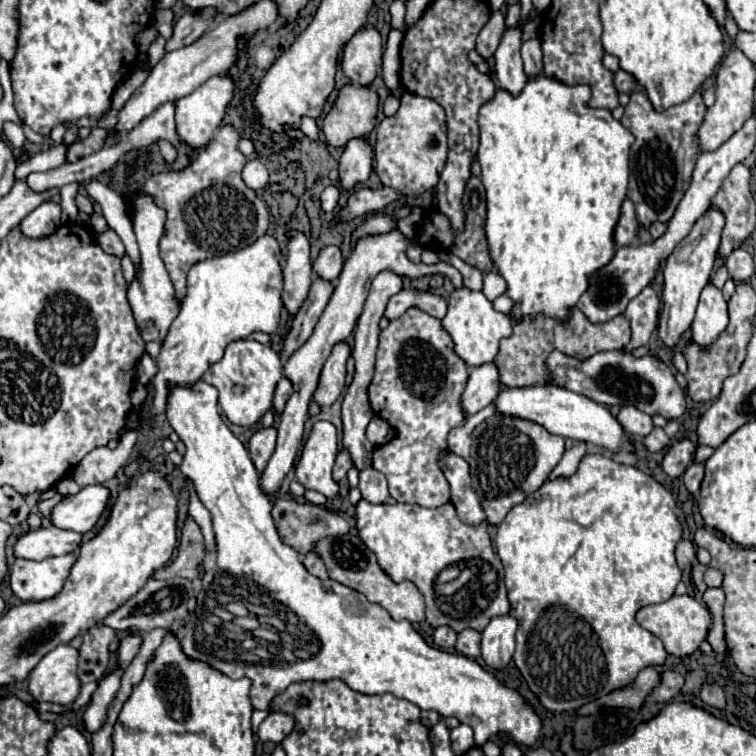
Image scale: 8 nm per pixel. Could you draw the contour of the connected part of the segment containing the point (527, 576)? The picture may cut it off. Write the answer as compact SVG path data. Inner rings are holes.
M587 454L583 458L583 462L579 464L577 474L573 474L571 478L545 482L537 492L529 494L523 504L513 506L511 512L505 516L505 520L497 526L495 546L497 546L499 560L503 562L503 568L505 568L505 584L507 584L507 594L509 594L509 602L511 602L509 614L519 622L517 636L515 636L517 638L517 650L513 654L513 660L515 660L519 672L523 674L523 678L527 680L529 690L539 698L543 708L547 708L551 712L577 710L587 702L593 702L601 696L611 694L611 690L631 686L631 682L635 682L637 674L643 668L663 666L667 662L669 654L663 648L663 642L657 636L653 636L649 630L641 628L635 620L635 614L643 606L669 600L675 594L677 584L681 582L681 570L675 562L675 546L681 540L683 528L681 528L681 523L675 514L677 508L675 503L676 501L673 500L669 490L665 490L655 478L647 476L639 468L617 464L617 462L613 462L605 456L599 456L599 454Z

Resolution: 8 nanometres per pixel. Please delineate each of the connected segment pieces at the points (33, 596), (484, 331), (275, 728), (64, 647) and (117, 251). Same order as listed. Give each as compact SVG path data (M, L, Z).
M75 554L61 558L45 558L41 562L17 558L11 568L11 590L21 600L47 600L61 592L69 570L75 562Z
M459 288L449 298L449 308L445 318L441 320L443 328L449 332L449 336L455 342L455 354L465 360L469 368L483 366L495 360L499 340L507 338L511 334L511 320L509 316L493 310L493 304L483 296L483 292L473 292L469 288Z
M269 712L269 716L261 722L257 736L267 742L275 742L279 744L283 738L287 738L291 734L291 730L295 728L295 718L291 718L291 714L283 714L283 712Z
M61 644L47 652L29 674L29 694L41 702L73 704L79 694L77 678L79 652L69 644Z
M109 230L109 232L105 232L105 234L99 236L99 246L101 246L107 254L115 254L117 258L123 258L123 256L125 256L125 246L123 246L121 238L119 238L113 230Z

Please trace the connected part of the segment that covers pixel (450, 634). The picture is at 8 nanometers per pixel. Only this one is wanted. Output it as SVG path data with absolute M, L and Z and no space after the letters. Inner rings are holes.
M441 626L435 630L433 634L433 642L441 648L441 650L453 650L453 644L457 640L457 634L449 628L449 626Z

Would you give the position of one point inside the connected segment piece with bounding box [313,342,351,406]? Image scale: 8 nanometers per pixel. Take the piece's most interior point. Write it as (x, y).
(332, 381)

